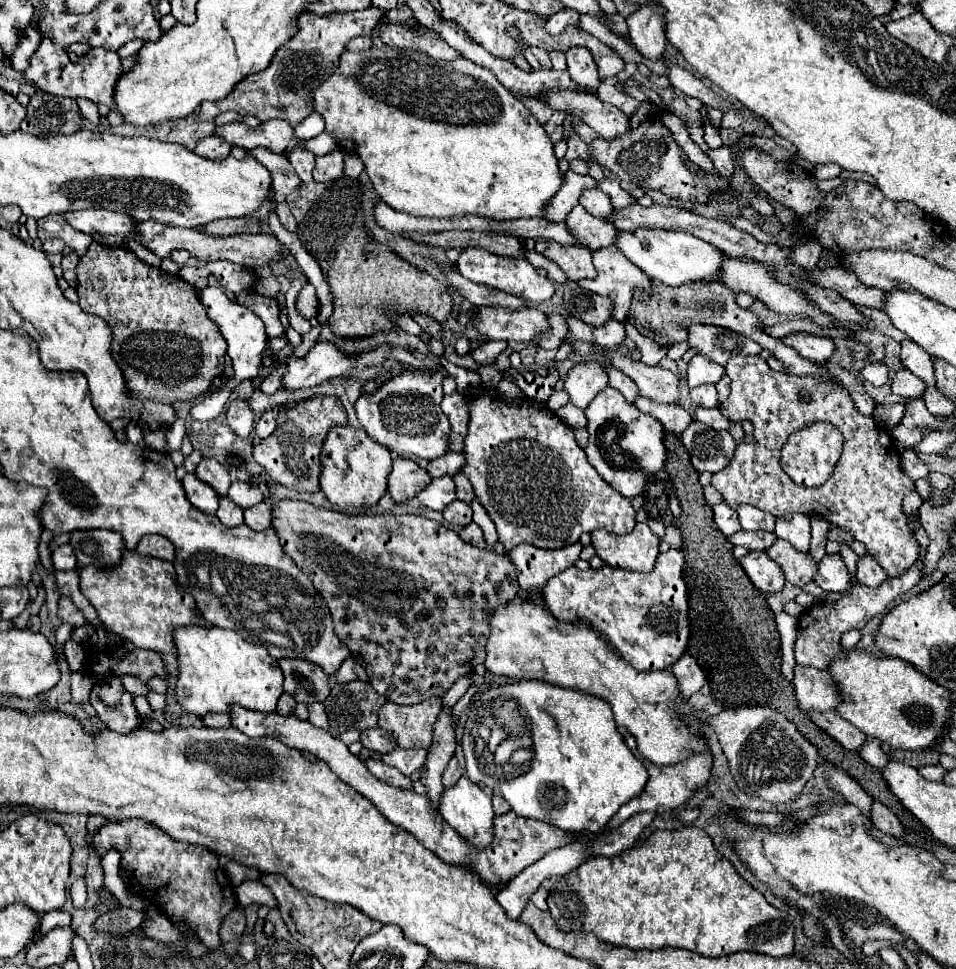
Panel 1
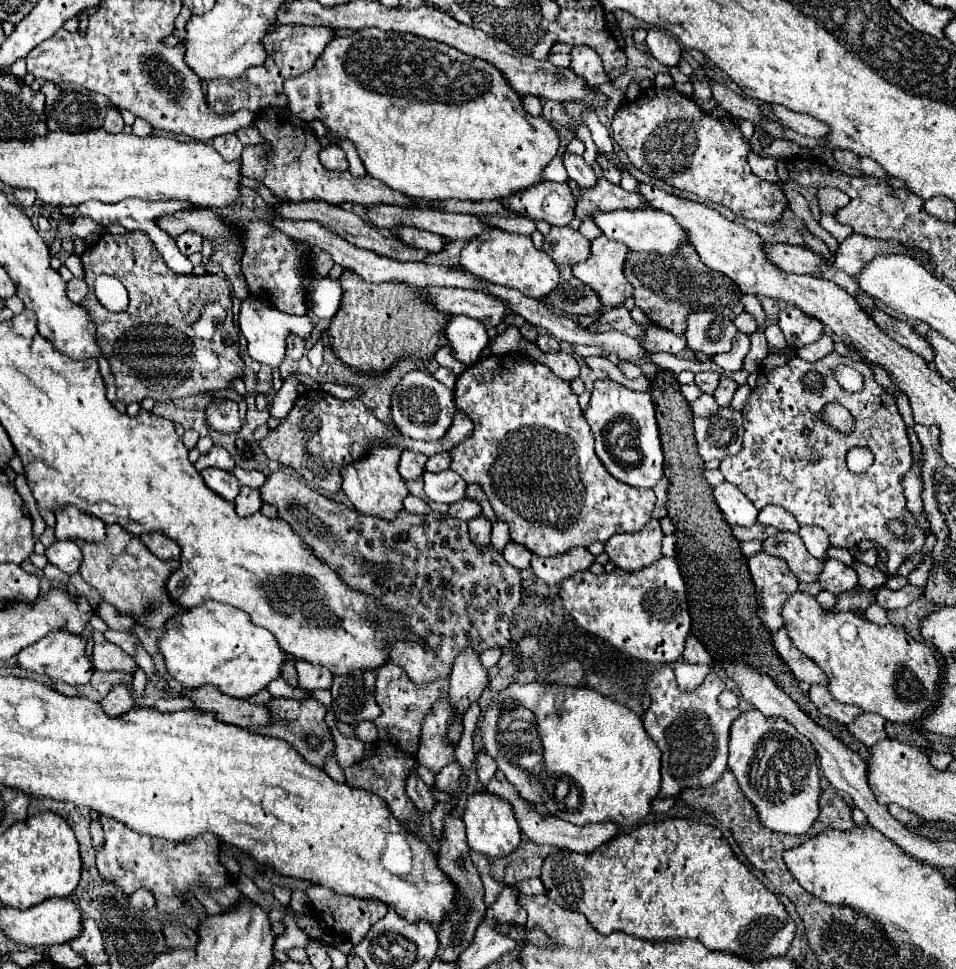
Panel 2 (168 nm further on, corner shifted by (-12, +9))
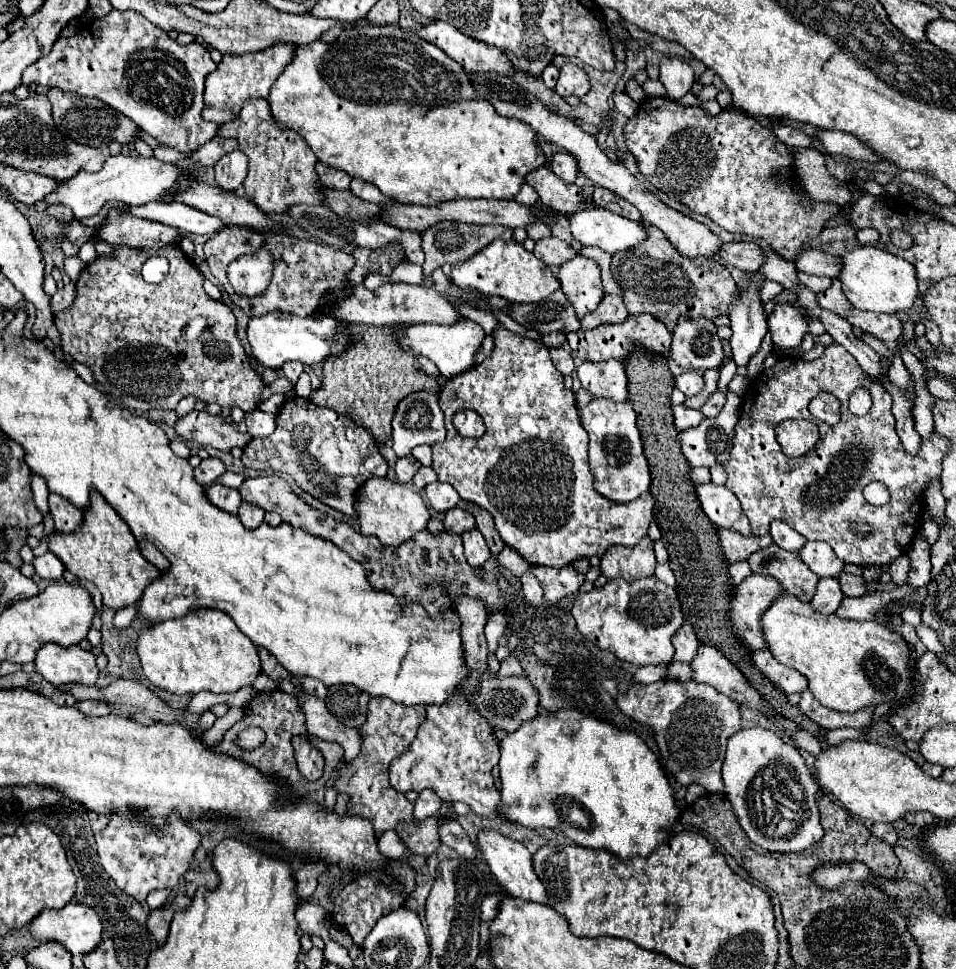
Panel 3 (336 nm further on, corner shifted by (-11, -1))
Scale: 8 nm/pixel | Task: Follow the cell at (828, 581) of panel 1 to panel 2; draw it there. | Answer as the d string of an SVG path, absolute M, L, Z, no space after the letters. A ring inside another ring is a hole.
M826 559L818 581L822 583L822 587L826 591L838 595L842 591L850 591L858 583L858 575L856 575L856 571L852 567L844 565L842 561Z

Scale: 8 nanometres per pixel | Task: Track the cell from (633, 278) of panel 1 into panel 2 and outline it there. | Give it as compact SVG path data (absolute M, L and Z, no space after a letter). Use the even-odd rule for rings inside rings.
M604 235L592 241L592 257L572 267L574 277L596 289L604 307L620 307L632 297L632 285L624 275L628 247Z

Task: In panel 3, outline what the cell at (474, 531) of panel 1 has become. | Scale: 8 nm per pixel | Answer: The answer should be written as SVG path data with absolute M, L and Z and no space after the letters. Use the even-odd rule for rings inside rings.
M471 529L467 533L461 535L463 539L463 551L465 551L465 559L467 563L471 563L473 567L481 567L487 559L491 559L491 551L487 551L485 539L477 529Z

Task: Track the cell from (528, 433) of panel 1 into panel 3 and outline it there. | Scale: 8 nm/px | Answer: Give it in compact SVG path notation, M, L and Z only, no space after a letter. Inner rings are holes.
M501 323L499 327L493 331L493 339L495 339L495 347L493 347L493 353L481 363L481 365L475 365L471 367L471 371L463 371L463 375L455 375L455 379L447 379L445 385L441 387L439 391L439 407L443 409L445 413L445 427L447 427L447 437L443 443L433 443L431 449L433 449L433 469L439 477L439 481L443 483L449 483L453 485L453 489L459 493L461 499L465 501L471 501L475 505L479 505L481 509L487 509L493 519L495 519L495 527L503 539L503 543L507 547L513 547L529 565L545 565L545 567L565 567L569 565L571 561L575 559L581 559L581 557L601 557L605 553L607 547L611 545L625 545L625 547L635 547L639 539L643 539L647 535L647 527L649 523L653 521L653 497L649 493L643 493L639 499L631 501L631 503L611 503L609 499L603 499L599 493L593 491L593 483L591 483L591 471L589 471L589 463L587 463L587 445L589 445L589 439L587 439L587 431L583 429L581 425L581 417L579 417L579 411L577 411L577 401L575 401L575 393L573 391L567 391L563 387L563 375L557 371L557 367L553 365L551 357L549 357L549 349L543 345L543 343L537 343L529 337L523 337L523 335L517 335L517 333L511 333L509 329L505 329ZM459 409L473 409L481 415L483 423L487 425L487 433L481 437L481 439L473 439L473 437L461 437L457 433L457 429L453 427L451 419L453 415L459 411Z

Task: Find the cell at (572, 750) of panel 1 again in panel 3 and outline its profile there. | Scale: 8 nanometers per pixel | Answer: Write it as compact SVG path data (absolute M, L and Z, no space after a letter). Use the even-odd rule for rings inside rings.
M557 711L555 715L547 713L547 715L539 715L535 721L531 723L523 723L519 727L519 731L505 735L501 739L501 759L499 759L499 769L501 769L501 805L499 805L499 815L503 815L509 821L527 825L527 827L557 827L561 825L561 831L565 833L565 837L569 837L571 841L575 841L579 847L589 847L589 849L605 849L609 853L613 853L617 859L627 861L633 857L647 857L655 847L659 847L661 843L669 841L673 825L677 821L677 817L681 815L681 809L675 801L675 791L671 789L665 771L661 769L655 753L647 747L647 743L639 737L639 735L631 735L629 731L619 731L613 729L609 723L599 723L599 719L591 719L589 715L583 715L579 711Z

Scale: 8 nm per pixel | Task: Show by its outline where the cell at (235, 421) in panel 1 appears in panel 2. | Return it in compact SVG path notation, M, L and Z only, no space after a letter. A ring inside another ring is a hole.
M220 401L220 403L212 403L206 409L206 421L222 431L222 433L236 433L236 429L240 429L242 421L238 415L238 403L236 401Z

